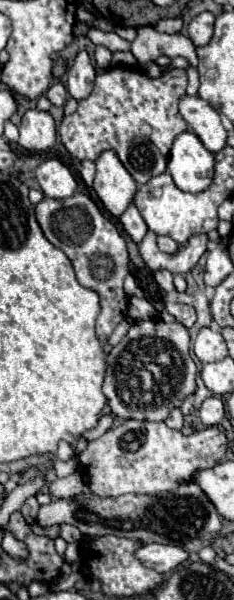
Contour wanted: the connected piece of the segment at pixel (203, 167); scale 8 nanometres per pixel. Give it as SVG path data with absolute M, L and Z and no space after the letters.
M184 131L172 145L166 173L172 175L176 187L182 191L206 191L214 177L214 155L192 131Z

